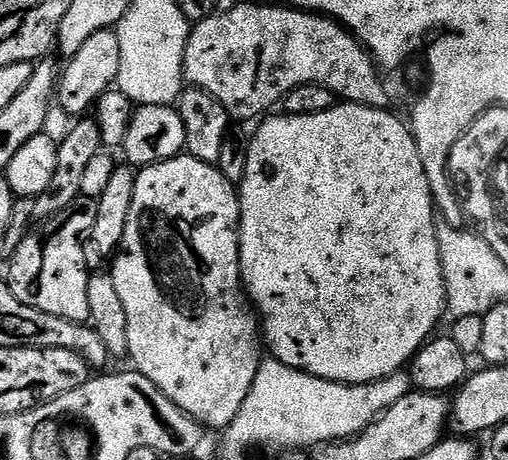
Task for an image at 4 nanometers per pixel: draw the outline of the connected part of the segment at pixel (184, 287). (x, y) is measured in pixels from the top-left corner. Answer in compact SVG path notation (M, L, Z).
M187 152L179 154L165 162L143 167L136 175L134 184L134 200L130 204L130 220L126 220L124 241L110 266L114 280L114 288L118 288L118 296L126 308L126 332L130 332L130 348L128 358L133 362L135 373L146 376L150 384L154 384L188 418L199 422L201 427L217 432L227 430L229 424L238 416L238 408L246 400L250 392L250 384L254 384L254 376L258 376L258 368L262 361L262 327L248 301L243 282L240 281L240 196L237 187L222 172L209 162L198 160Z

